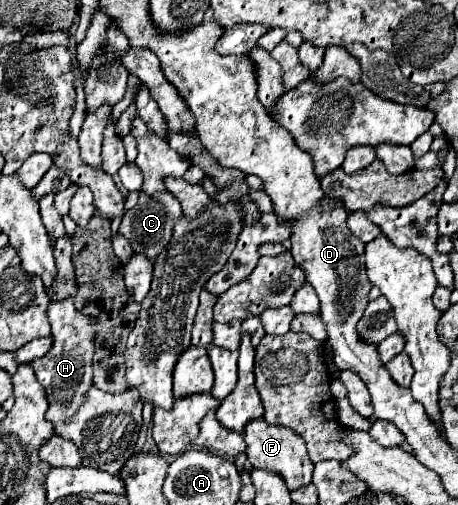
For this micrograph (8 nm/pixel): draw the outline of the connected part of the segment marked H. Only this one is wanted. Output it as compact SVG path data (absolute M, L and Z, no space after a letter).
M72 299L50 303L48 307L48 321L52 325L54 347L48 355L34 361L34 373L38 381L48 391L50 409L46 419L52 423L64 421L76 413L76 409L84 403L84 395L92 387L92 355L94 355L94 333L96 333L96 319L90 319L74 309Z

